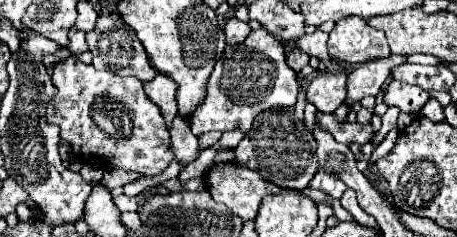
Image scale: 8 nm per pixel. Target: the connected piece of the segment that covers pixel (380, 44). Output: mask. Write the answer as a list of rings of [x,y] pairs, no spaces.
[[[348,16],[336,22],[330,32],[328,52],[334,60],[362,64],[378,56],[390,56],[390,48],[382,30],[372,28],[364,18]]]

